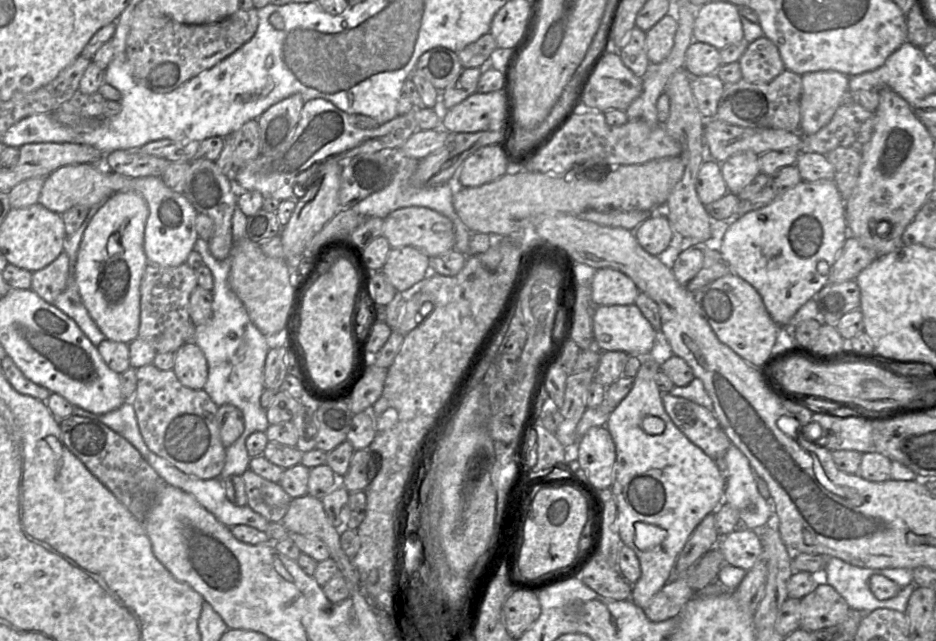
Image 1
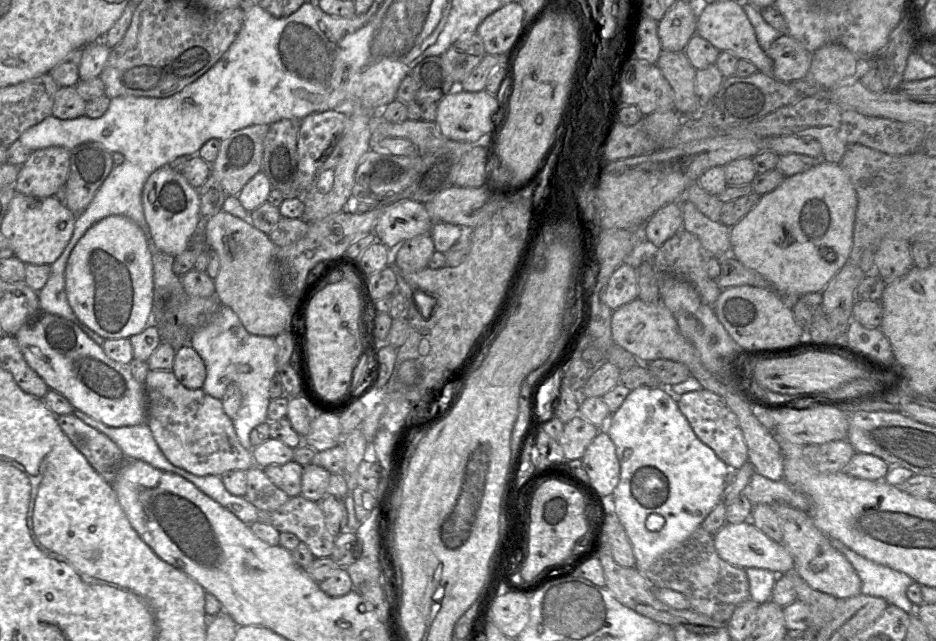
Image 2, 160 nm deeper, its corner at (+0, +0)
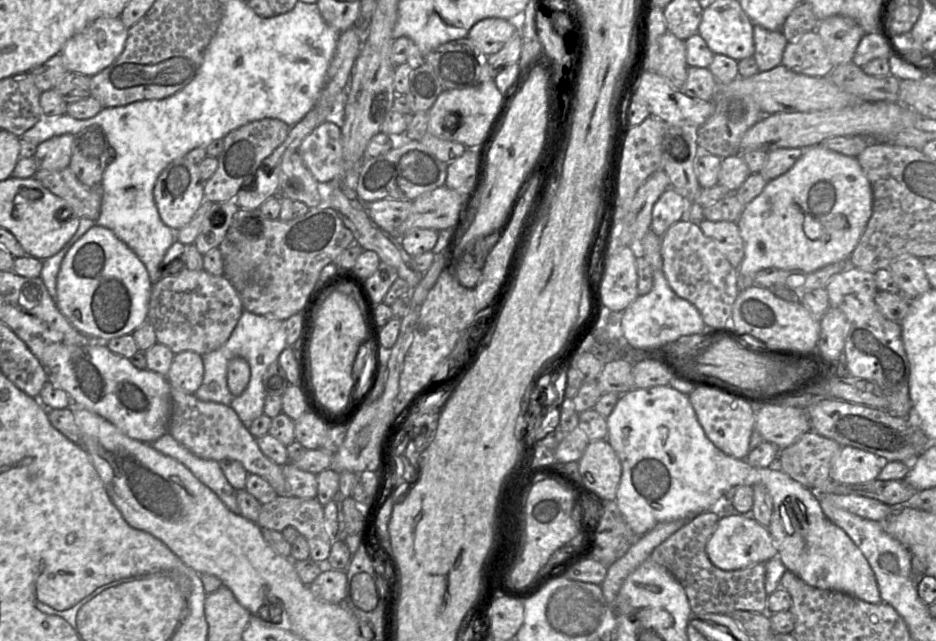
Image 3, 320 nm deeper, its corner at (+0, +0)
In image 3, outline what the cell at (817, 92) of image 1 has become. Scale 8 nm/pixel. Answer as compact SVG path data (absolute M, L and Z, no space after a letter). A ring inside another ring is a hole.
M840 15L820 21L816 31L834 66L851 62L858 44L865 35L856 20Z

